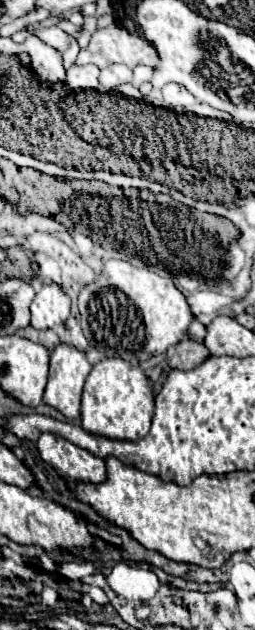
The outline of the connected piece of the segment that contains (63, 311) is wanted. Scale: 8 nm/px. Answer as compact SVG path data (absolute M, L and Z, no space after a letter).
M42 285L36 293L32 305L32 327L34 329L52 329L64 325L70 315L70 299L60 285Z

